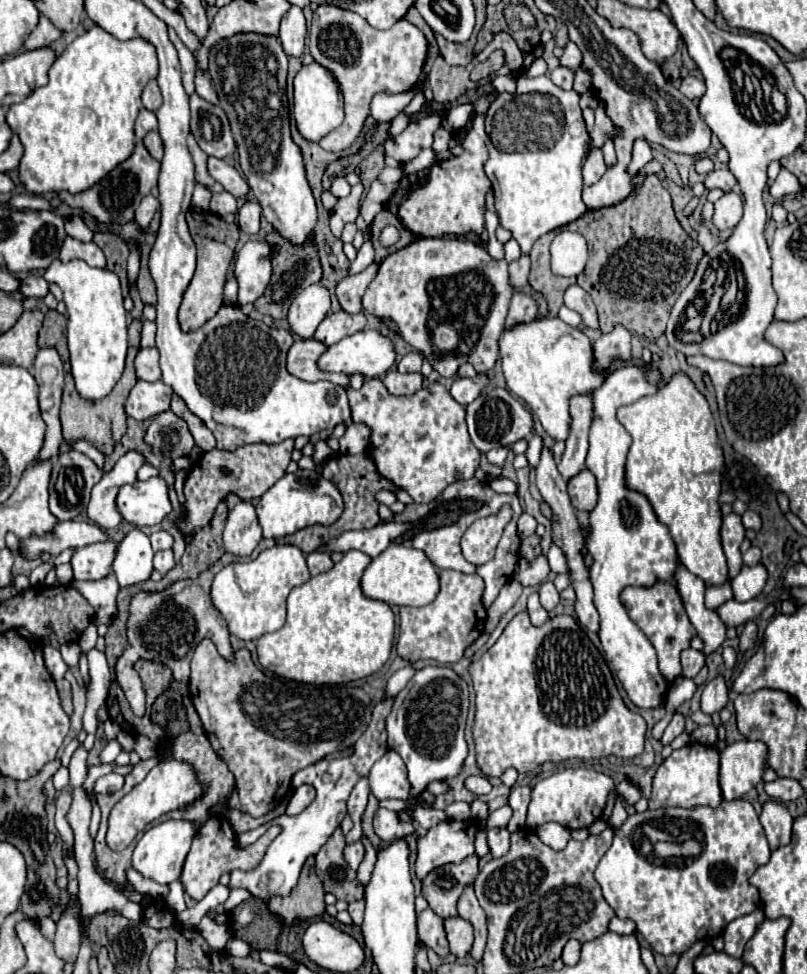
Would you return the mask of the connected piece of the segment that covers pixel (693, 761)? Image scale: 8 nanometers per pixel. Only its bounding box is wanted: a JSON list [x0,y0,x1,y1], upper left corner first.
[649,743,721,809]

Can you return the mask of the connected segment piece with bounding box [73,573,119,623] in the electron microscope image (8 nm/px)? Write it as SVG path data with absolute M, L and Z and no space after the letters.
M113 573L97 581L73 581L73 589L93 605L99 623L111 623L115 619L119 583Z

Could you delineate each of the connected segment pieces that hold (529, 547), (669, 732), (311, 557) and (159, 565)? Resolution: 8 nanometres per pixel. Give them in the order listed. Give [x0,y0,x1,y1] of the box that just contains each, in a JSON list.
[[519,534,541,561],[661,711,685,745],[307,553,333,577],[153,549,175,575]]

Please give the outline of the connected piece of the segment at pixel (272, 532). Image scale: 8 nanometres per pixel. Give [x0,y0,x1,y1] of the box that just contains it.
[257,471,343,537]

